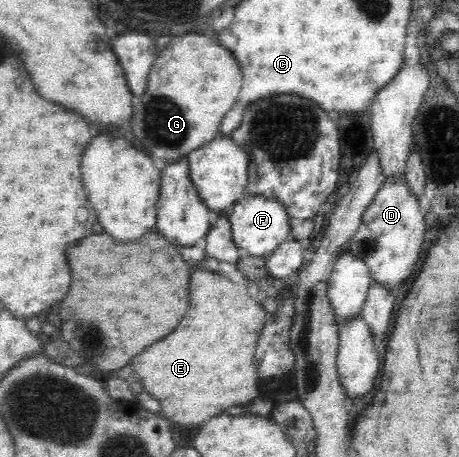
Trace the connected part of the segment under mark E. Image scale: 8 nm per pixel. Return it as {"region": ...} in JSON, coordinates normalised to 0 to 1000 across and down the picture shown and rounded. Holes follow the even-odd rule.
{"region":[[[429,591],[412,626],[412,678],[394,709],[355,744],[342,744],[307,775],[290,779],[283,796],[307,829],[309,853],[346,880],[346,906],[399,937],[438,934],[451,917],[495,902],[503,888],[547,884],[560,869],[551,757],[577,705],[577,691],[556,691],[564,683],[560,656],[551,656],[556,674],[542,674],[547,648],[529,624],[512,626],[473,595]],[[486,735],[486,757],[455,753],[460,740],[481,748]]]}

